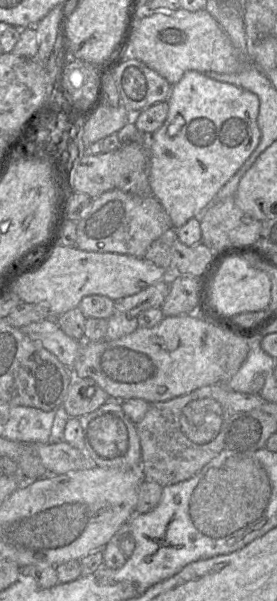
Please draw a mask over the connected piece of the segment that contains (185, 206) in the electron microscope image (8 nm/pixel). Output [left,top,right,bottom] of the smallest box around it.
[148,71,261,228]

